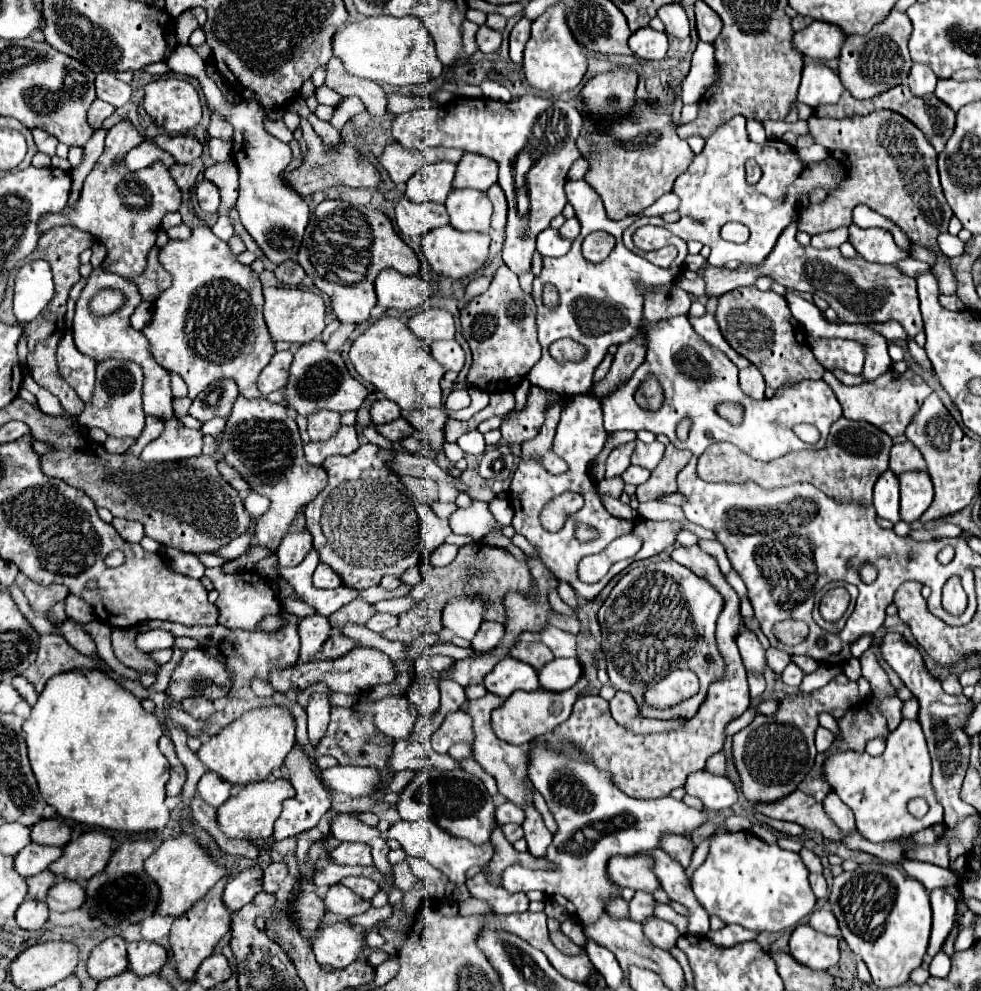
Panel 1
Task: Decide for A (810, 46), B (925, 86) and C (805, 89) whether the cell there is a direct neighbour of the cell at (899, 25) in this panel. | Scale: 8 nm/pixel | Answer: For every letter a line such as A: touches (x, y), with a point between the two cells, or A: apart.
A: touches (842, 46)
B: touches (908, 73)
C: touches (840, 80)

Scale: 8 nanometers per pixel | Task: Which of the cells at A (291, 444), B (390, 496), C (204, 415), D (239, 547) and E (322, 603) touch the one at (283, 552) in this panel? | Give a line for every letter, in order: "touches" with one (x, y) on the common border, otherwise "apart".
A: touches (280, 541)
B: touches (311, 535)
C: apart
D: apart
E: touches (298, 563)

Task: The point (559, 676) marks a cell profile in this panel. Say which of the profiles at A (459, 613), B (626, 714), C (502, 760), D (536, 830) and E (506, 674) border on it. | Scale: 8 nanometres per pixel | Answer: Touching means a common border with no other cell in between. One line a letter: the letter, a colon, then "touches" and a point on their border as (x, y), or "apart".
A: apart
B: apart
C: apart
D: apart
E: touches (538, 679)

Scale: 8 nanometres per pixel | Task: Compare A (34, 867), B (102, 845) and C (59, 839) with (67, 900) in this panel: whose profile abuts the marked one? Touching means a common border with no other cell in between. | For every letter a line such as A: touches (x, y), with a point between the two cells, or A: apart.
A: apart
B: touches (69, 879)
C: apart

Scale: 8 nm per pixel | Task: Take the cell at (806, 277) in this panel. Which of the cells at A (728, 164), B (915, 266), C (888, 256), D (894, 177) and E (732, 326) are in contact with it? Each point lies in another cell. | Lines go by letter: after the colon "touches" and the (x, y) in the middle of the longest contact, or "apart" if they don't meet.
A: touches (773, 246)
B: touches (903, 272)
C: touches (875, 262)
D: touches (798, 221)
E: touches (735, 288)

